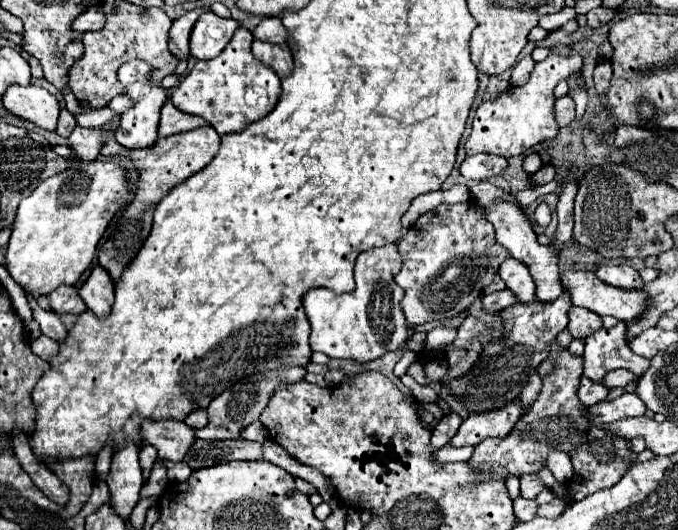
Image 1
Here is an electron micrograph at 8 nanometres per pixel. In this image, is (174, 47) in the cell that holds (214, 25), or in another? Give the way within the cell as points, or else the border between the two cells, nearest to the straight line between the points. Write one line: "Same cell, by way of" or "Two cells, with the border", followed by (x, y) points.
Two cells, with the border (190, 54), (191, 31), (193, 30), (193, 27), (195, 26), (197, 19), (199, 19), (199, 17), (203, 13), (206, 13), (210, 10)

